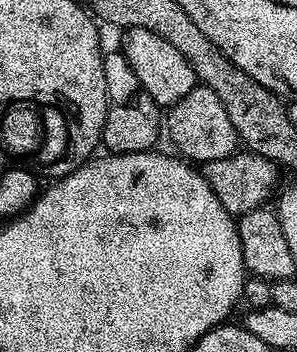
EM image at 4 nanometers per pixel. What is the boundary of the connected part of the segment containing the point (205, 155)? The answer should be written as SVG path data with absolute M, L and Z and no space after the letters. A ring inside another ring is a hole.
M197 85L182 97L173 107L166 111L166 135L172 138L172 143L177 147L185 160L196 165L203 165L210 161L218 161L222 157L237 154L238 140L234 124L226 113L222 101L218 101L214 89Z

